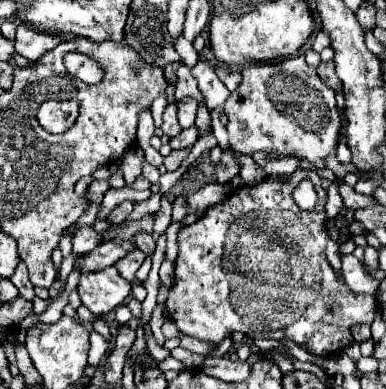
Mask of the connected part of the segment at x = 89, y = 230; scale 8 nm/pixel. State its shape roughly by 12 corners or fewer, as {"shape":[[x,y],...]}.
{"shape":[[81,227],[73,235],[73,251],[89,253],[101,243],[93,227]]}

